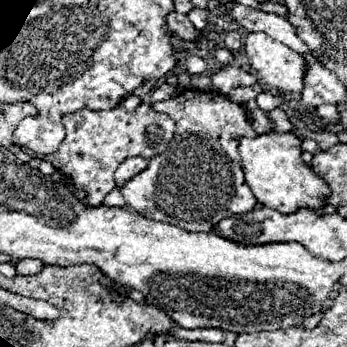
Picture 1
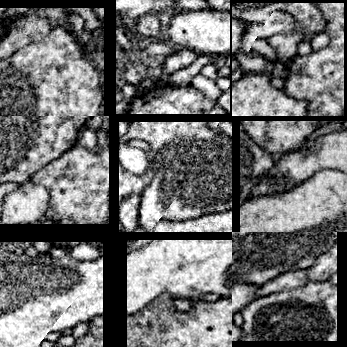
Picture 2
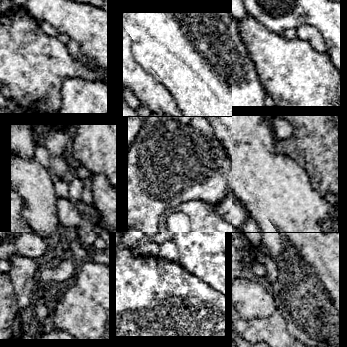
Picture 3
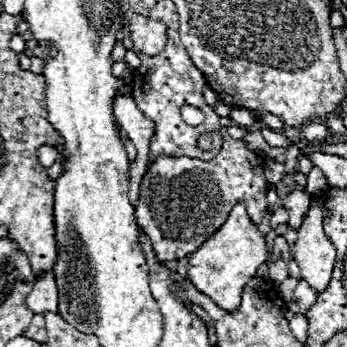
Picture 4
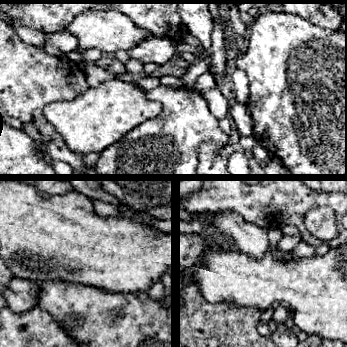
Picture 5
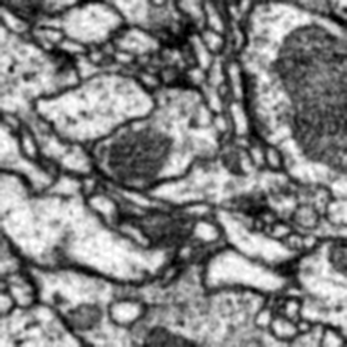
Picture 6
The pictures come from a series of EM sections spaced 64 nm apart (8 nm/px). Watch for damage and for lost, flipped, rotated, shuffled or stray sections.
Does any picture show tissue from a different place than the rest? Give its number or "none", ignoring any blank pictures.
none

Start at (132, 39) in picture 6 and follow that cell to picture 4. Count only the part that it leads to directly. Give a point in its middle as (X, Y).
(296, 203)

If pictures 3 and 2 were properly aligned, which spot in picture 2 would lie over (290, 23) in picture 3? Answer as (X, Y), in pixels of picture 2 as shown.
(248, 328)

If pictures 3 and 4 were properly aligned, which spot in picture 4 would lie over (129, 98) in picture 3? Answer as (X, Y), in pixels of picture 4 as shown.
(186, 284)

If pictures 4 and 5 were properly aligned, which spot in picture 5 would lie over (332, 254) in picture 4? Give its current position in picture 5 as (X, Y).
(114, 15)

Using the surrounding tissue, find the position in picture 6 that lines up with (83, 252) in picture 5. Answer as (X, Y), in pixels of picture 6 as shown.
(94, 248)

